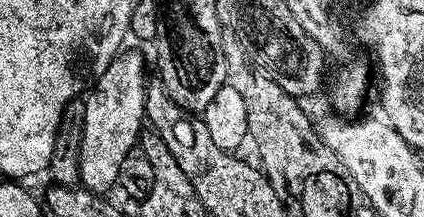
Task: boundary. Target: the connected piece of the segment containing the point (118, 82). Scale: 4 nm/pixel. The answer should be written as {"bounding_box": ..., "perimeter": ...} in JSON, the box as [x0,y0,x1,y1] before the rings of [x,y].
{"bounding_box":[79,48,148,194],"perimeter":[[[127,48],[116,56],[114,61],[102,73],[91,89],[87,92],[88,97],[84,99],[84,113],[80,120],[80,161],[79,173],[80,183],[96,194],[107,194],[108,189],[117,184],[120,177],[121,165],[126,154],[132,151],[139,142],[145,120],[145,97],[147,95],[148,81],[146,81],[146,63],[143,55]]]}

